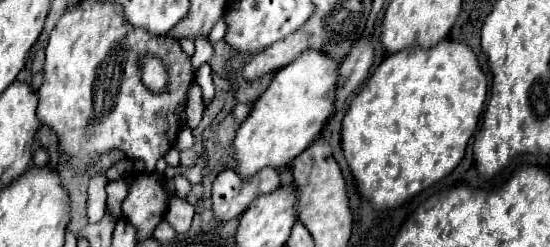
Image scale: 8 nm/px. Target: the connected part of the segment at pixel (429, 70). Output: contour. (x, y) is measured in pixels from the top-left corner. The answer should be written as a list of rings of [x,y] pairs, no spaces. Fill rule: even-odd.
[[[443,40],[439,42],[435,48],[429,48],[429,50],[421,50],[421,48],[405,48],[405,50],[399,50],[395,54],[389,54],[379,66],[377,70],[367,78],[365,86],[359,90],[359,94],[351,100],[349,104],[349,110],[343,118],[343,126],[341,126],[341,148],[343,148],[343,154],[345,154],[345,160],[349,164],[349,170],[357,182],[357,190],[359,194],[375,208],[375,210],[385,210],[385,208],[399,208],[403,206],[409,198],[413,198],[415,194],[419,194],[421,190],[429,188],[431,184],[439,182],[441,178],[449,176],[457,164],[463,160],[465,156],[465,148],[469,144],[469,138],[473,136],[475,128],[477,128],[477,122],[479,122],[479,116],[485,108],[485,100],[487,100],[487,78],[477,62],[477,56],[473,54],[473,50],[463,44],[463,42],[453,42],[453,40]]]

